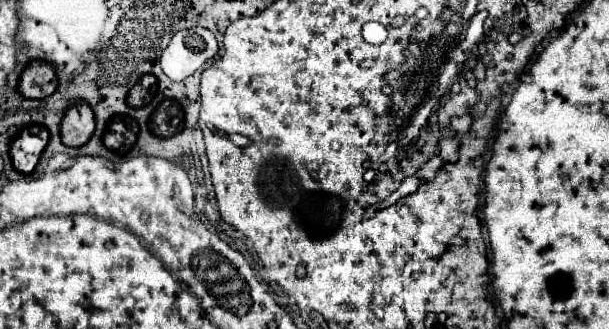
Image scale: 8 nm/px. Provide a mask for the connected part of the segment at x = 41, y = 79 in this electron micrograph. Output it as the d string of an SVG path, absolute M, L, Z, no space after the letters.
M33 60L21 74L19 90L25 98L45 98L57 90L57 72L43 60Z

